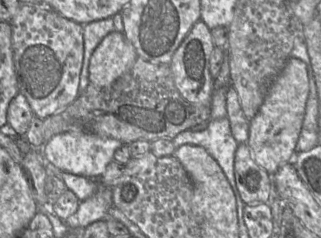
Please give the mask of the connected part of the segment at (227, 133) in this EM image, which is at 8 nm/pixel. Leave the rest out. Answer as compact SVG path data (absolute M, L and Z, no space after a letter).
M227 117L209 120L208 123L205 130L198 132L186 130L179 133L172 142L176 148L185 144L204 148L218 163L232 190L235 191L234 157L239 144L232 136Z

